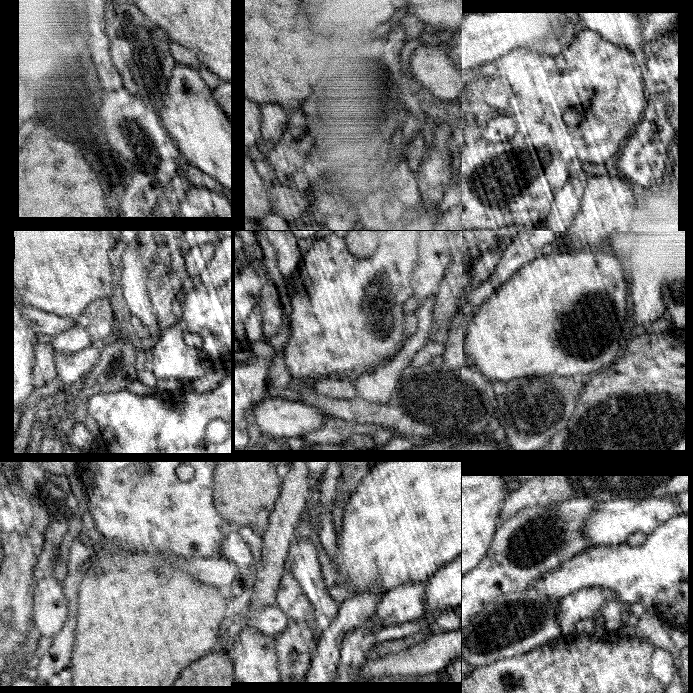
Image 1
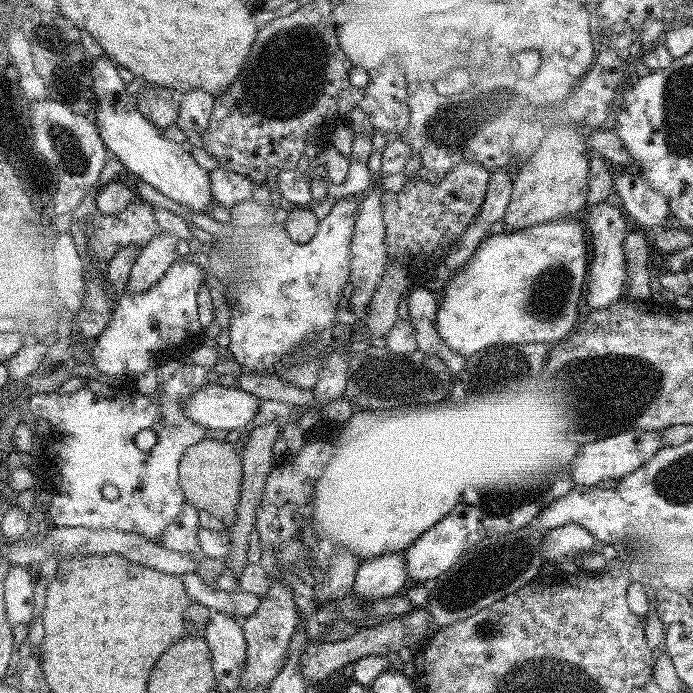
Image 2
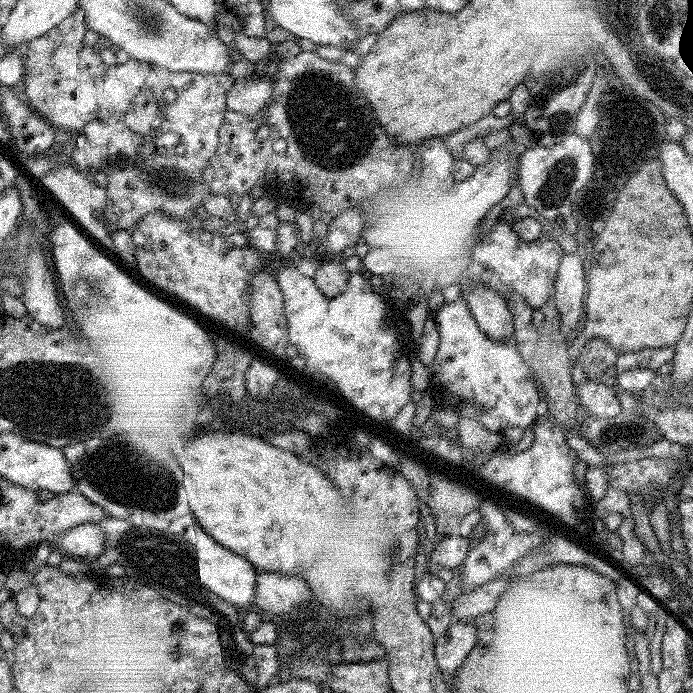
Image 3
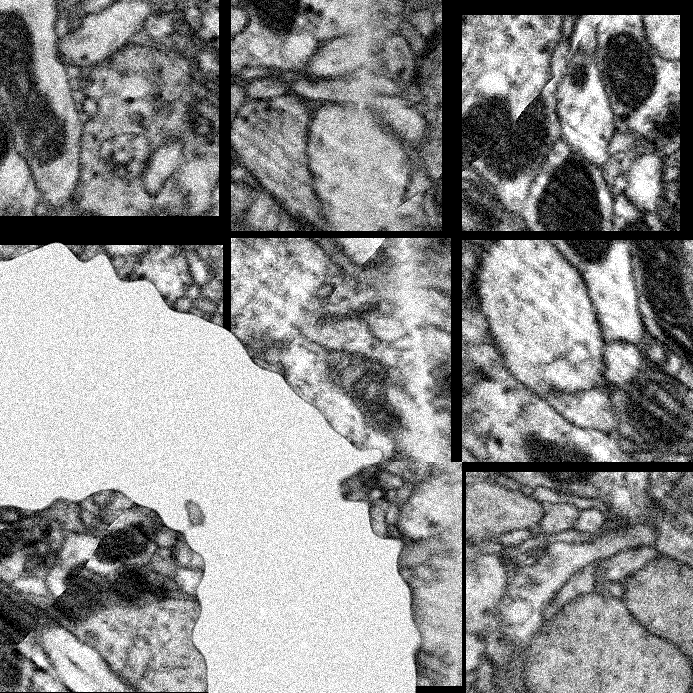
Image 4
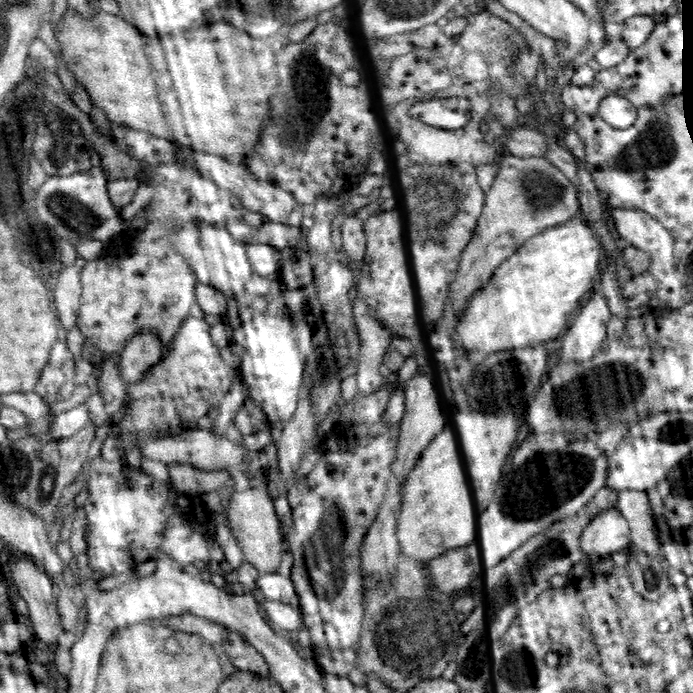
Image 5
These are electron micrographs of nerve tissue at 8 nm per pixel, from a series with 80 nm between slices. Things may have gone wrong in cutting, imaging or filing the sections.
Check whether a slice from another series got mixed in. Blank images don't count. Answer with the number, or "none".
none

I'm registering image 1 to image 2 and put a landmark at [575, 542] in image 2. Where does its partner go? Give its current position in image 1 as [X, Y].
[604, 598]

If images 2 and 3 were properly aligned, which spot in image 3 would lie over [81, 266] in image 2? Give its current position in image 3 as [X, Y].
[555, 299]

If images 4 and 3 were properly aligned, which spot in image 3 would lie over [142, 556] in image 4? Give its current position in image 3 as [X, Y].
[559, 207]

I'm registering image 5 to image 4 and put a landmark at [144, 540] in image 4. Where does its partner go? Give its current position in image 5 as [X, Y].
[82, 235]

